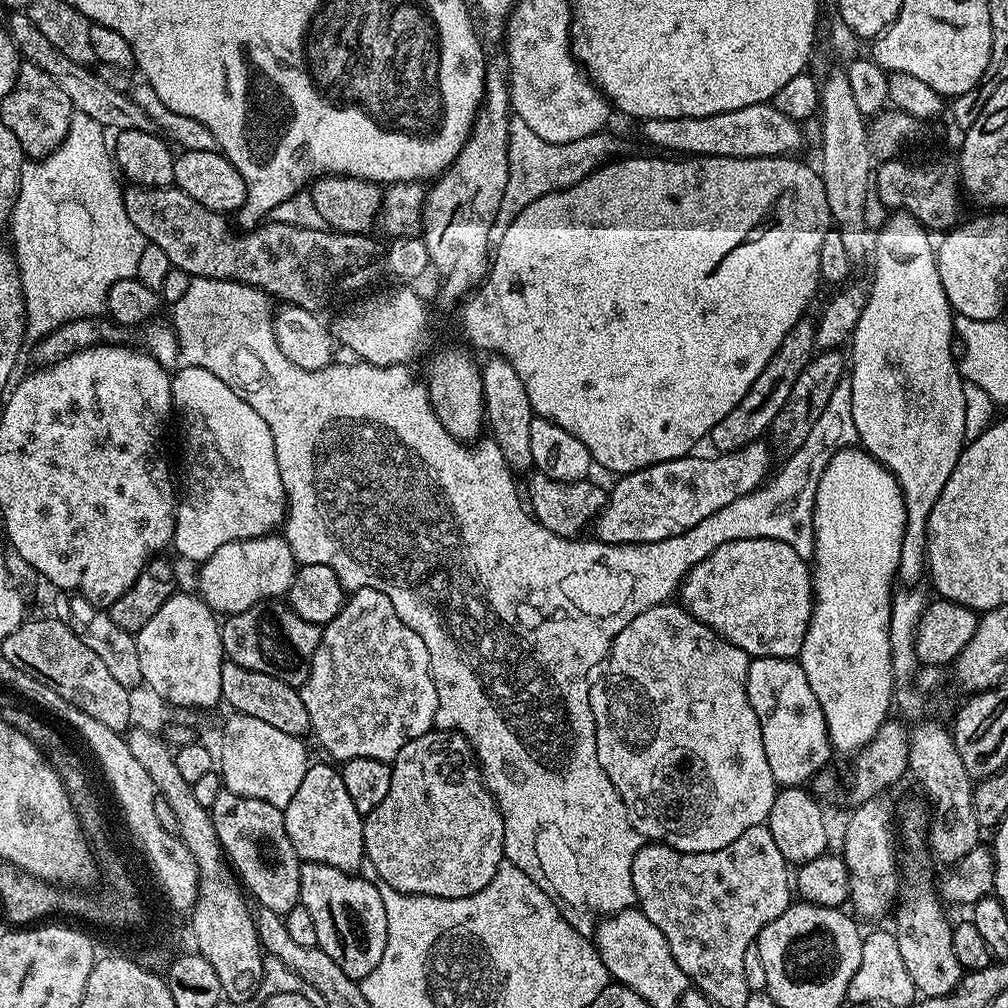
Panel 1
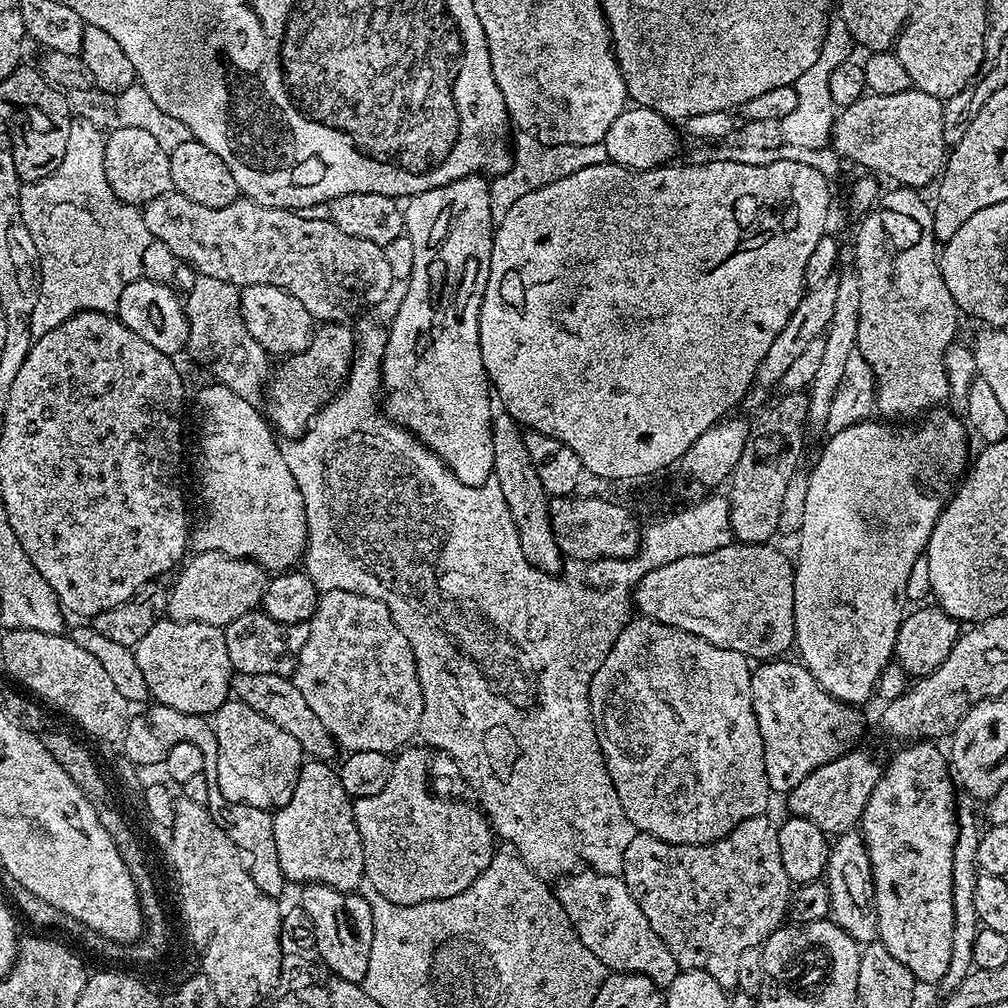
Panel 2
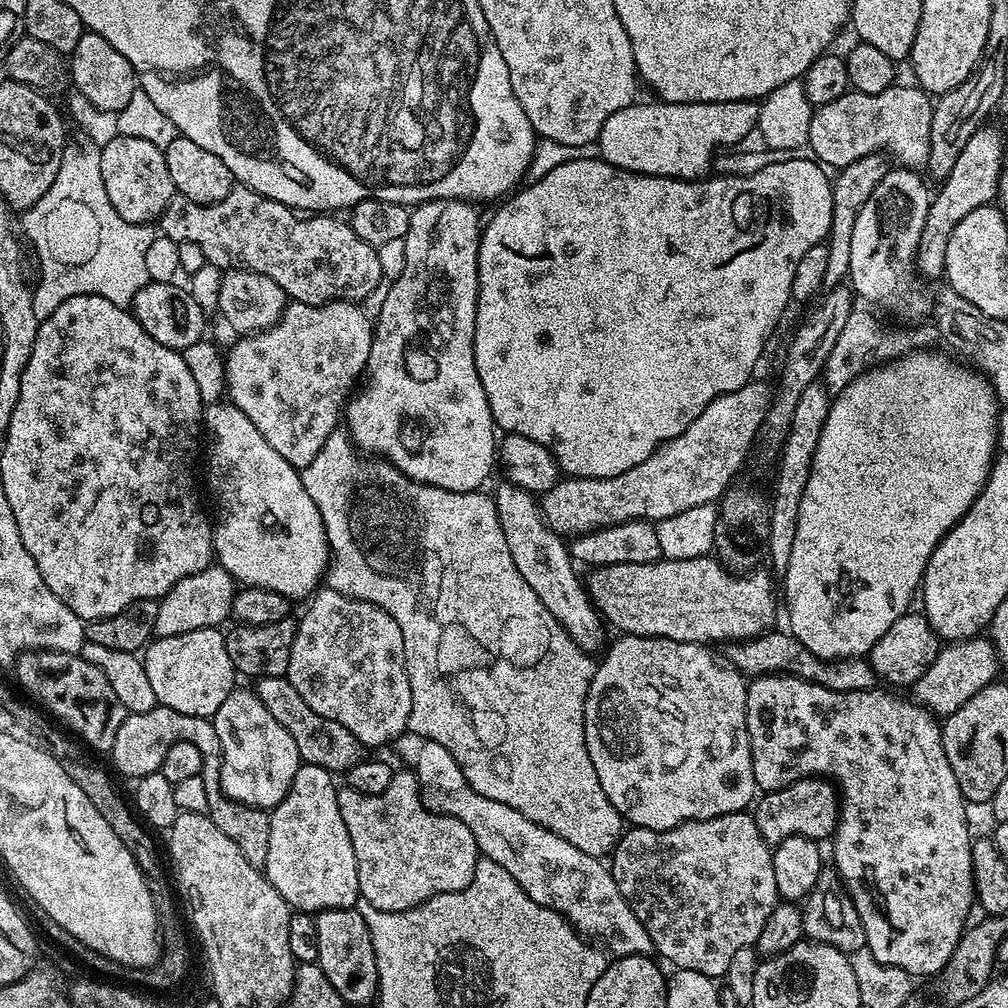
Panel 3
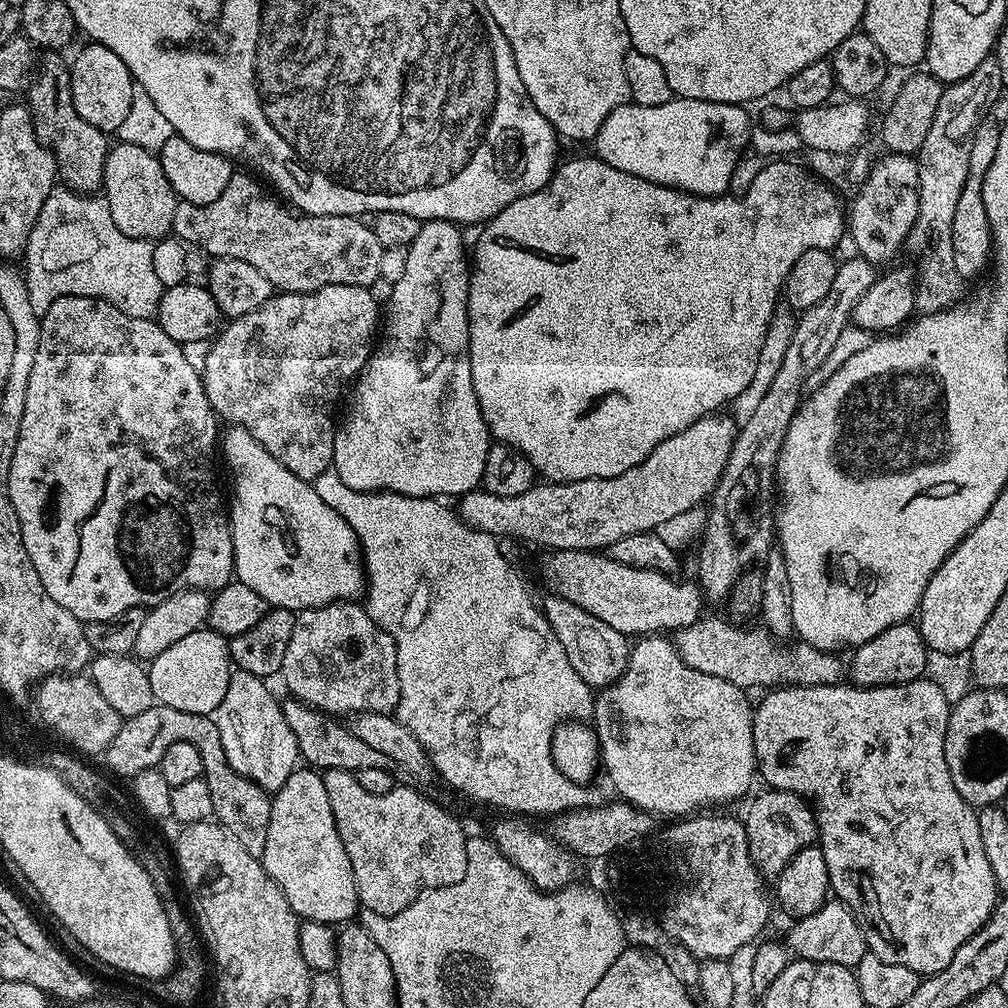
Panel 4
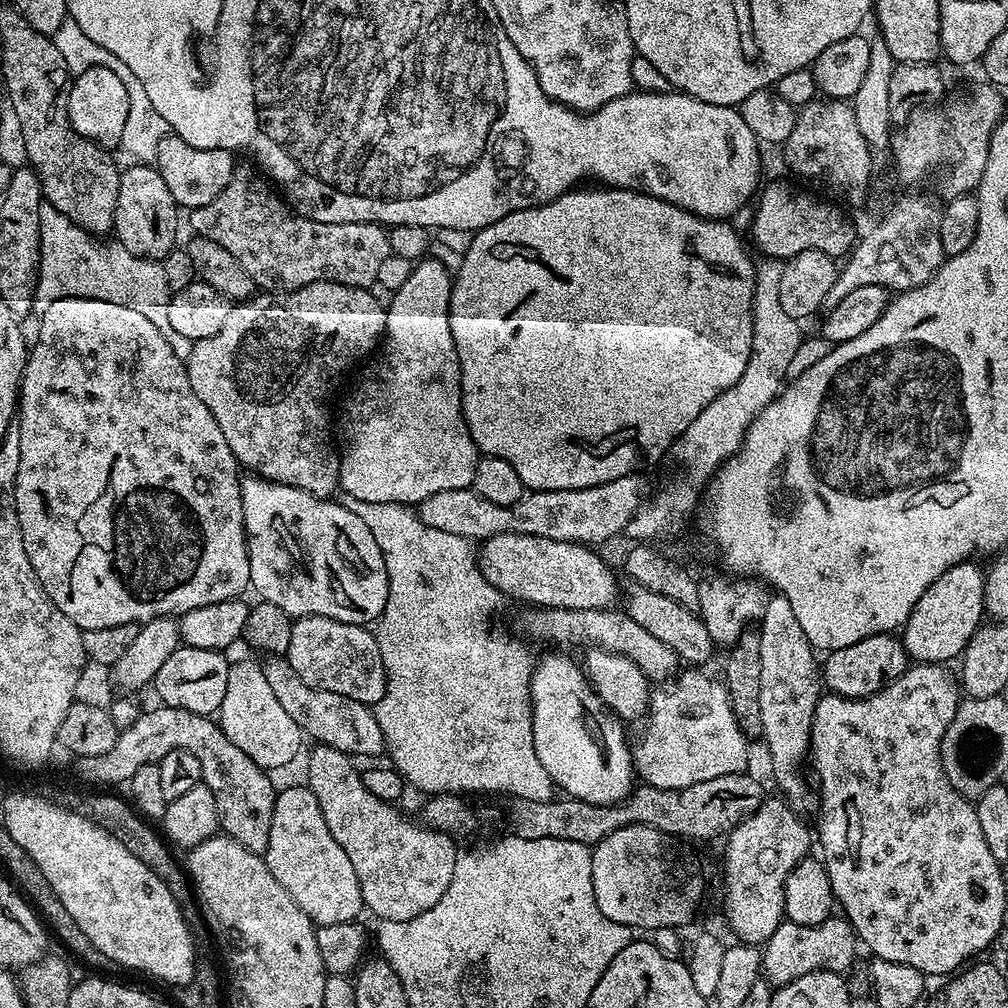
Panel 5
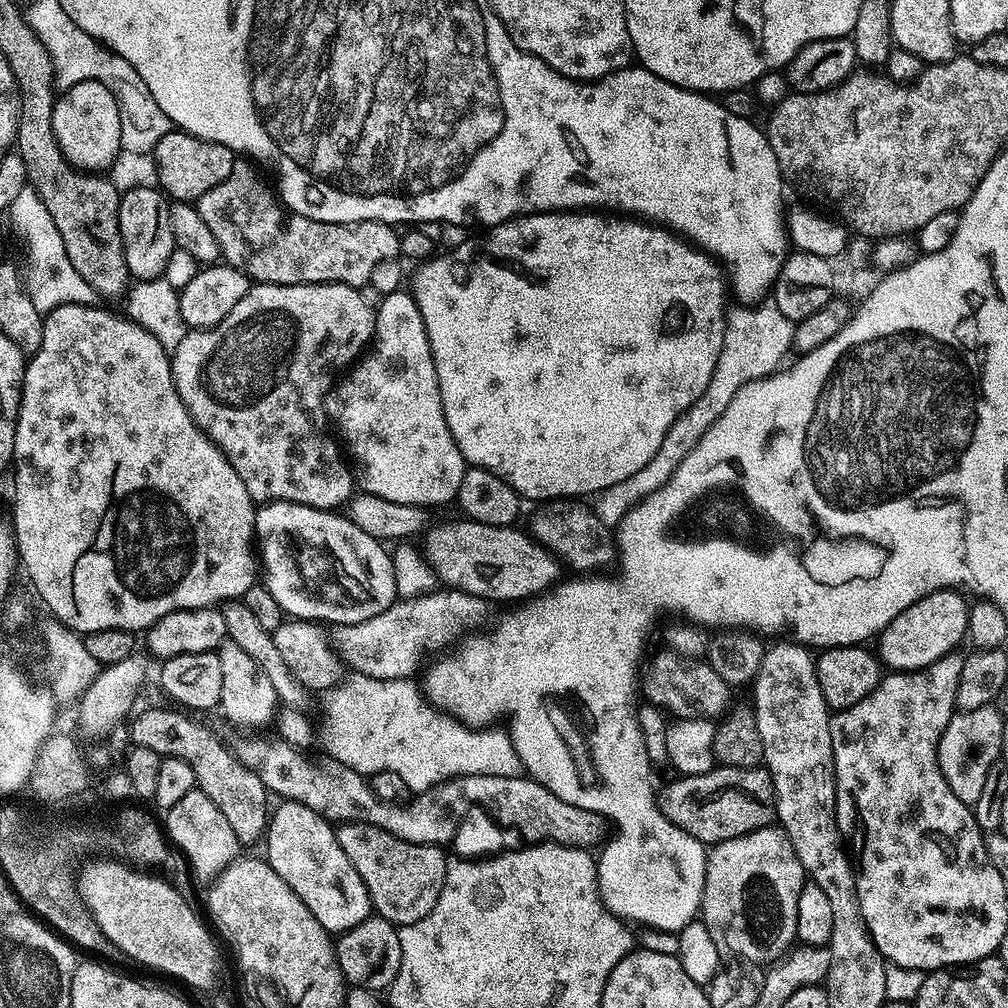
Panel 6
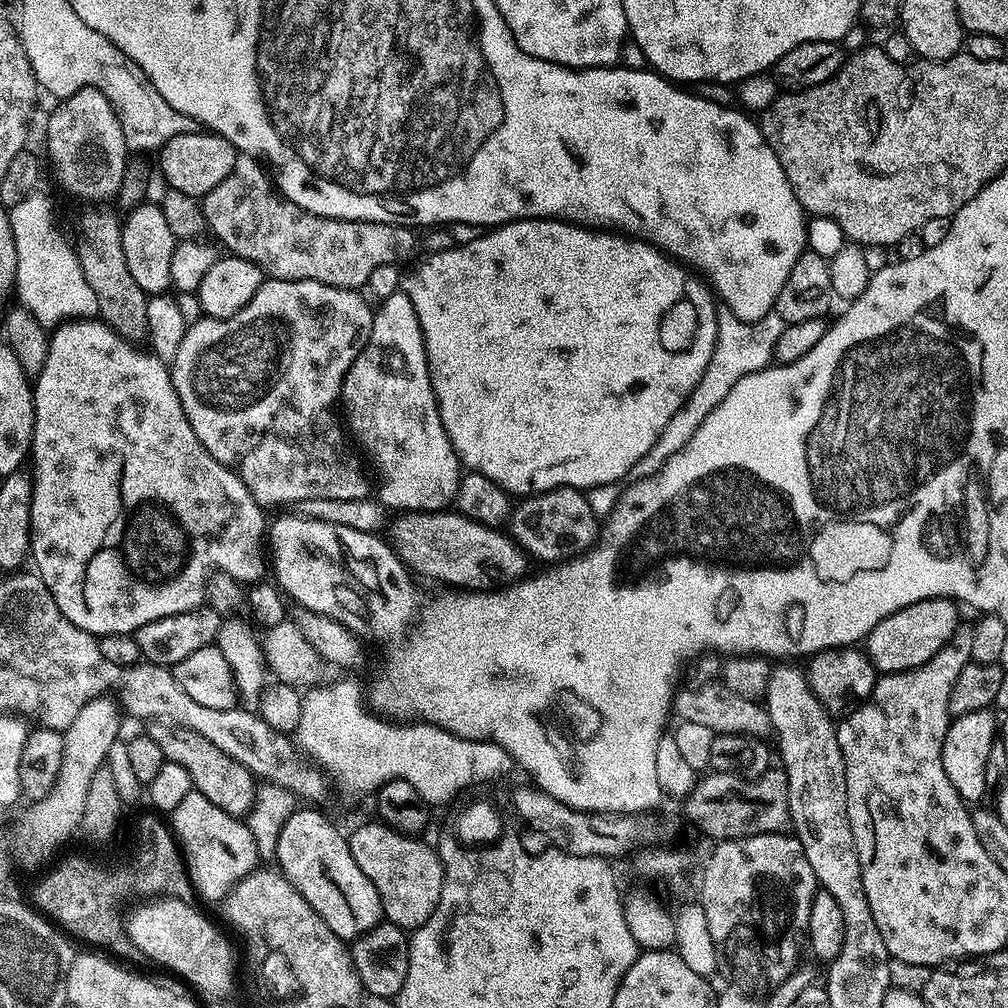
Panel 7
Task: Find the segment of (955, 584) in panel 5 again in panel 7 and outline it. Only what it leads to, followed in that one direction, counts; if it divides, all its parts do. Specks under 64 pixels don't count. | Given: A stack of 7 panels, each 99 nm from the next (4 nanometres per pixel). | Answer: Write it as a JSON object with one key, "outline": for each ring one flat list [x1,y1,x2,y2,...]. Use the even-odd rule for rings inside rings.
{"outline":[[939,596,914,602,882,618,882,622,878,622,878,626,874,626,866,638,866,655,877,673,908,672,911,668,930,662,930,658,934,658,934,654,938,654,938,650,942,650,942,646,946,646,957,628,961,627,959,610,957,601]]}

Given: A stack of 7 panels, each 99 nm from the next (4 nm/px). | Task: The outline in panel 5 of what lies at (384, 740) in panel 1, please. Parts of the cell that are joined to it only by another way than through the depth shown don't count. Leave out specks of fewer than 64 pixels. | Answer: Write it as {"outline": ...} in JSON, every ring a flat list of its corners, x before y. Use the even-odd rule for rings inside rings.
{"outline":[[301,616,295,621,290,630,290,646,286,653,286,659,290,662,290,666,294,666,294,674,298,674,298,678,302,678,302,682,306,682,315,688,322,690,330,690,334,694,342,694,346,698,354,698,363,704,374,706,388,691,388,674,384,670,384,657,380,654,380,647,376,641,375,635,363,624,351,624,350,622,338,622,334,618,326,618,325,616]]}

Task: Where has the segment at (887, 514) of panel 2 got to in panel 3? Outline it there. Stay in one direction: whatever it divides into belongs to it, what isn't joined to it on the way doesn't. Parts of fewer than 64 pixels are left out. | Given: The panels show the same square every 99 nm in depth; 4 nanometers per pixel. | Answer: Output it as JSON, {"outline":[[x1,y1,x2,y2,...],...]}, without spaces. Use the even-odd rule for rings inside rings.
{"outline":[[909,350,902,356,877,364,839,389,828,411,826,426,822,426,822,438,818,438,818,450,812,460,806,490,802,494,802,506,798,510,790,562,782,574,782,596,788,599,787,627,790,632,810,652,825,661,867,657,886,630,890,630,890,626,894,626,894,622,898,622,898,618,902,618,913,607,912,599,915,596,917,599,930,556,939,546,941,538,968,513,978,498,988,481,998,452,998,401,988,377,967,363,964,365,951,360,944,352,920,351]]}

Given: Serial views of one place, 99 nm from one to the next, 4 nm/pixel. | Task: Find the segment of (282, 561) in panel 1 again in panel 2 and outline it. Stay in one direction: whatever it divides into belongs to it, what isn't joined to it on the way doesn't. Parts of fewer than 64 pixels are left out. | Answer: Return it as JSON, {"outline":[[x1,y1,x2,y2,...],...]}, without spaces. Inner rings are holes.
{"outline":[[196,552,193,557,175,573,176,581,170,584,167,615,171,619,225,628,234,618,261,607,270,576,260,565,221,552]]}

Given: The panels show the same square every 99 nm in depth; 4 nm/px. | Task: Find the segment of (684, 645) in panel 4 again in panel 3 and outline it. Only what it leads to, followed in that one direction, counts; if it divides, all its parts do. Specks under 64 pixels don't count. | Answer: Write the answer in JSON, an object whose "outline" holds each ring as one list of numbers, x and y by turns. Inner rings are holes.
{"outline":[[769,630,754,639,731,643,727,648,727,661,739,671,750,678,762,675,789,675,800,677,806,681,826,686,830,690,839,692,863,692,875,687,878,682,876,672,871,663,863,657,852,657,839,661,825,661,813,652,810,652,796,636,789,631,776,632]]}

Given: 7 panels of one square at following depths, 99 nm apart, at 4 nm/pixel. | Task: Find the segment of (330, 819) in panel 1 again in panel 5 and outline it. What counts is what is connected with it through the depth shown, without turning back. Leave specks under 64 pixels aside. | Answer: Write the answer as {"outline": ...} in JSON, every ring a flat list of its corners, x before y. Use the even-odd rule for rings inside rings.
{"outline":[[306,786,281,787,277,791,274,818,270,818,270,842,262,855,270,874,278,878,313,924,337,924,359,917,356,915,362,912,364,899,358,886,358,874,354,874,346,850,334,842,330,826,326,826,326,818,322,818,322,806,318,806,318,798]]}

